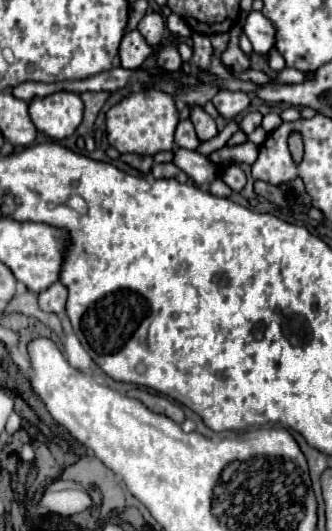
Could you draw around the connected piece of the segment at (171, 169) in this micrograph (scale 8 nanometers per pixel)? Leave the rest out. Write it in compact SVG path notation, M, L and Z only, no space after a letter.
M155 163L153 167L151 167L151 175L155 177L155 179L163 179L163 177L173 177L173 179L177 179L177 181L181 181L181 183L185 183L187 181L187 175L179 169L179 167L175 167L173 163Z

